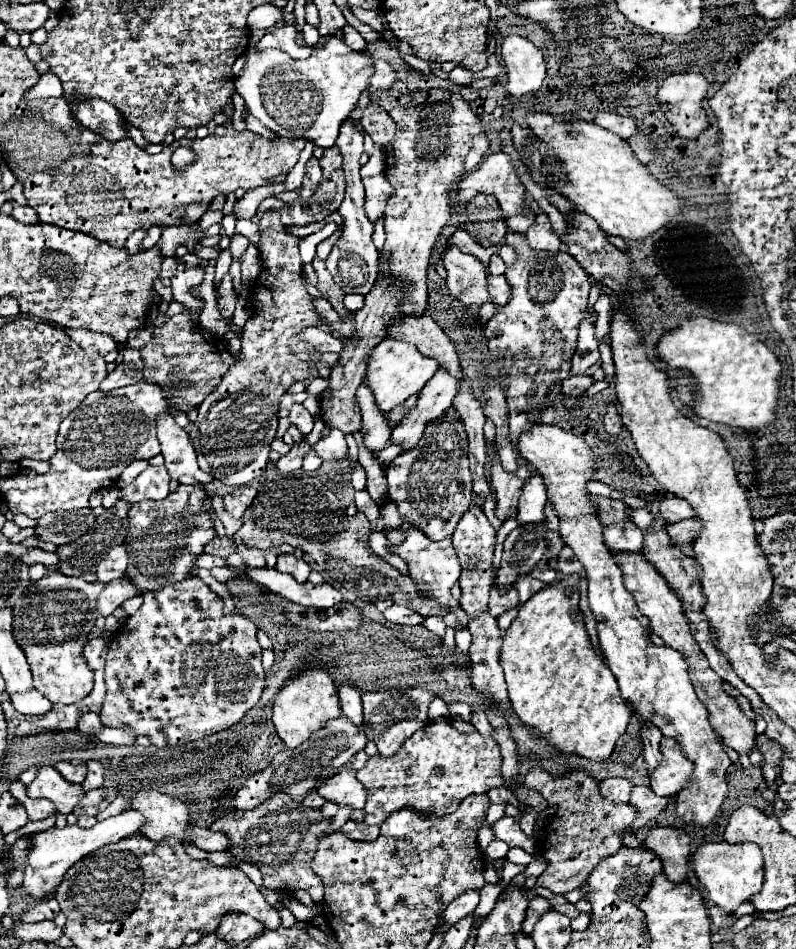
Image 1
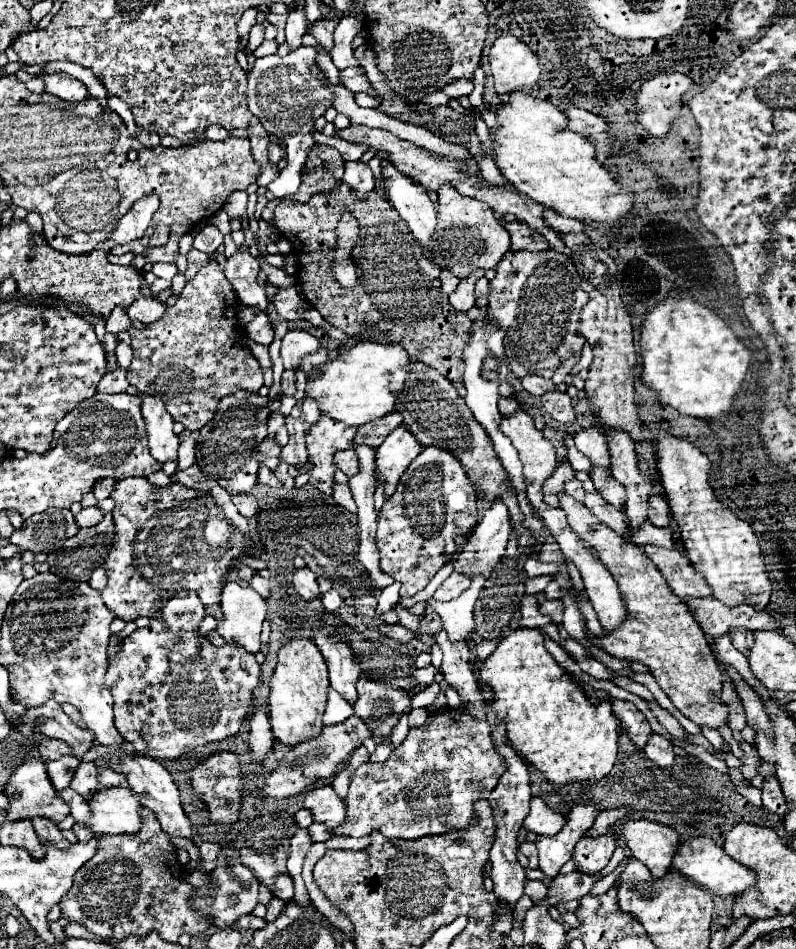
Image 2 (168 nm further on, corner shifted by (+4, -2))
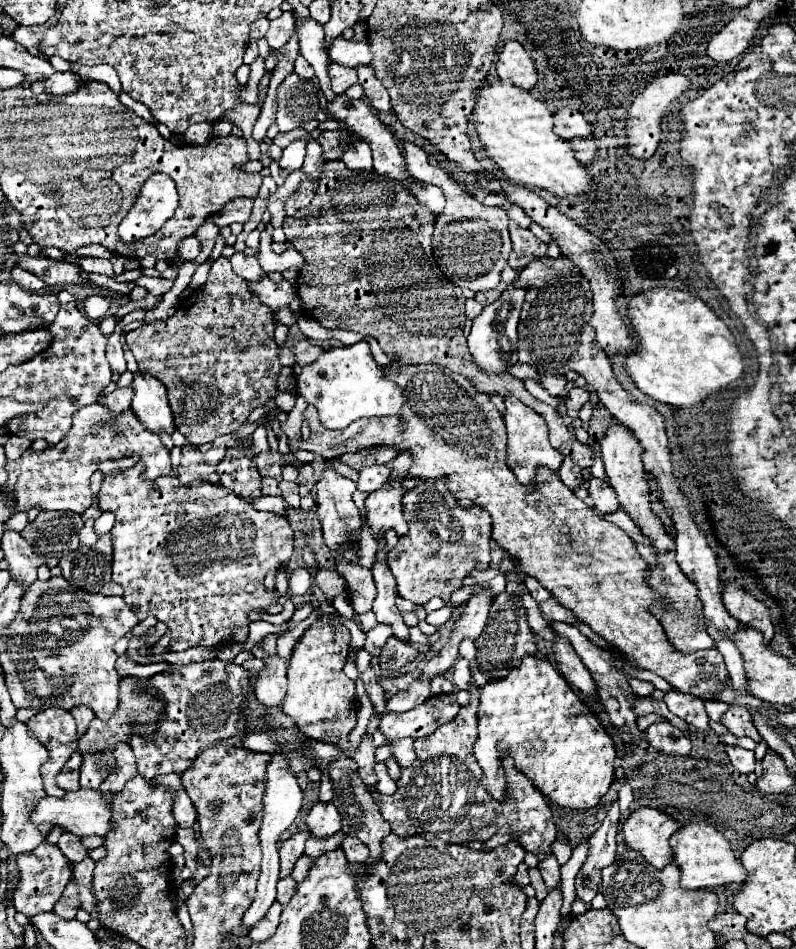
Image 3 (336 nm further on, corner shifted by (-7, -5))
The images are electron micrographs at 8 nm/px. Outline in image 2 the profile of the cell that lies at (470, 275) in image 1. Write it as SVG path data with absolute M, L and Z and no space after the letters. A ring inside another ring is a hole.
M384 164L382 186L388 192L388 200L394 204L398 214L408 222L410 232L416 236L424 252L432 250L432 232L436 226L436 204L432 202L426 188L410 180L406 174L396 170L392 164Z

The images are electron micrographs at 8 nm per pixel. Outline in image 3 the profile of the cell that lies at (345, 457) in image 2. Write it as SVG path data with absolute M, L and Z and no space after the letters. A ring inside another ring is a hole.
M387 465L363 467L363 473L359 473L359 479L357 479L357 489L371 493L371 491L383 487L383 483L387 479L389 479L389 467Z

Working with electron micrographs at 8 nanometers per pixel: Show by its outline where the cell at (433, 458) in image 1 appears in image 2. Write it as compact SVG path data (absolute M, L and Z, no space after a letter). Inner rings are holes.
M430 446L408 466L396 492L380 510L376 532L382 570L402 584L402 598L424 590L432 576L460 552L456 548L456 538L470 534L478 524L476 500L476 490L468 482L460 460L450 452Z

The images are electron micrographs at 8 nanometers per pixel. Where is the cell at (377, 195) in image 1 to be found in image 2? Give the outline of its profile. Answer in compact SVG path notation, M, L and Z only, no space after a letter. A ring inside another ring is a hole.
M360 160L358 162L346 162L346 172L344 172L342 180L354 188L358 198L364 198L376 186L376 180L374 180L370 166L360 162Z

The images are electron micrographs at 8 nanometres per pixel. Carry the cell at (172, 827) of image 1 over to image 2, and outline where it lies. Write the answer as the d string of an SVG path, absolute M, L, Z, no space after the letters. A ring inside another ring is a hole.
M112 786L94 792L92 798L86 800L92 812L86 826L94 834L136 834L140 830L140 794L134 794L128 788Z

